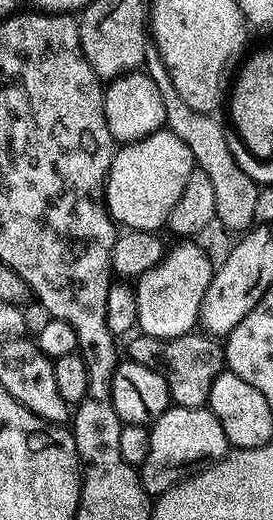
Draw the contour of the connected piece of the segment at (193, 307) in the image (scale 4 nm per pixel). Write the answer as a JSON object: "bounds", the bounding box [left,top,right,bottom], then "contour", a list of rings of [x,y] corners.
{"bounds":[135,241,214,340],"contour":[[[195,241],[177,242],[180,243],[169,254],[167,251],[160,261],[149,267],[135,283],[138,300],[136,324],[141,334],[167,340],[193,333],[197,329],[200,304],[212,279],[214,262],[208,259],[208,254],[202,247],[192,243]]]}

